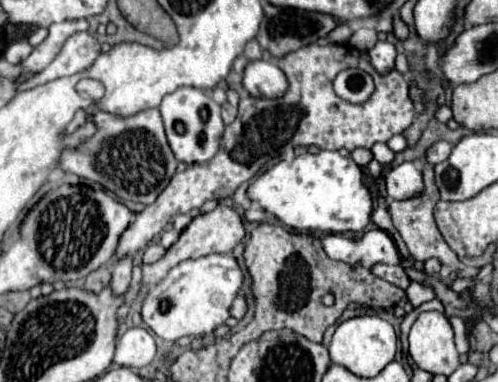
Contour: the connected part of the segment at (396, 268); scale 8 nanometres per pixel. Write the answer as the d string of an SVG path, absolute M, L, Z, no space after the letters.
M377 263L377 265L371 267L371 271L377 277L381 277L381 279L385 279L385 281L389 281L389 283L401 287L401 289L407 289L409 283L411 283L411 279L409 279L407 271L403 269L403 265L393 265L391 267L391 265L385 265L385 263Z

